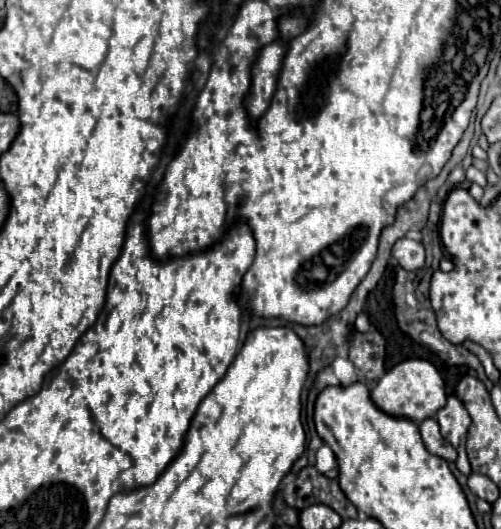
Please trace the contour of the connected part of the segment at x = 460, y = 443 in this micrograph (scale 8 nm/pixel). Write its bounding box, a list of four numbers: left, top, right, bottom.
[437,395,471,475]

